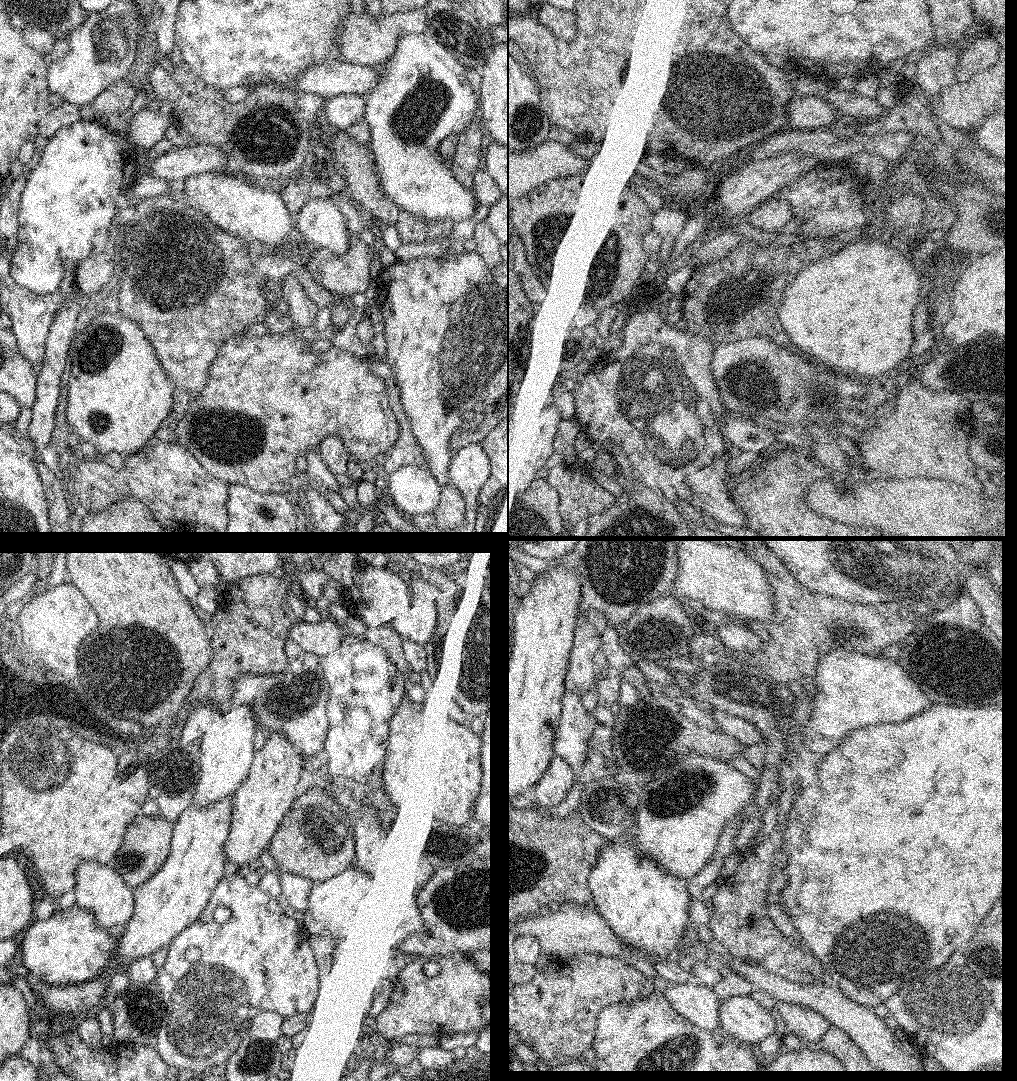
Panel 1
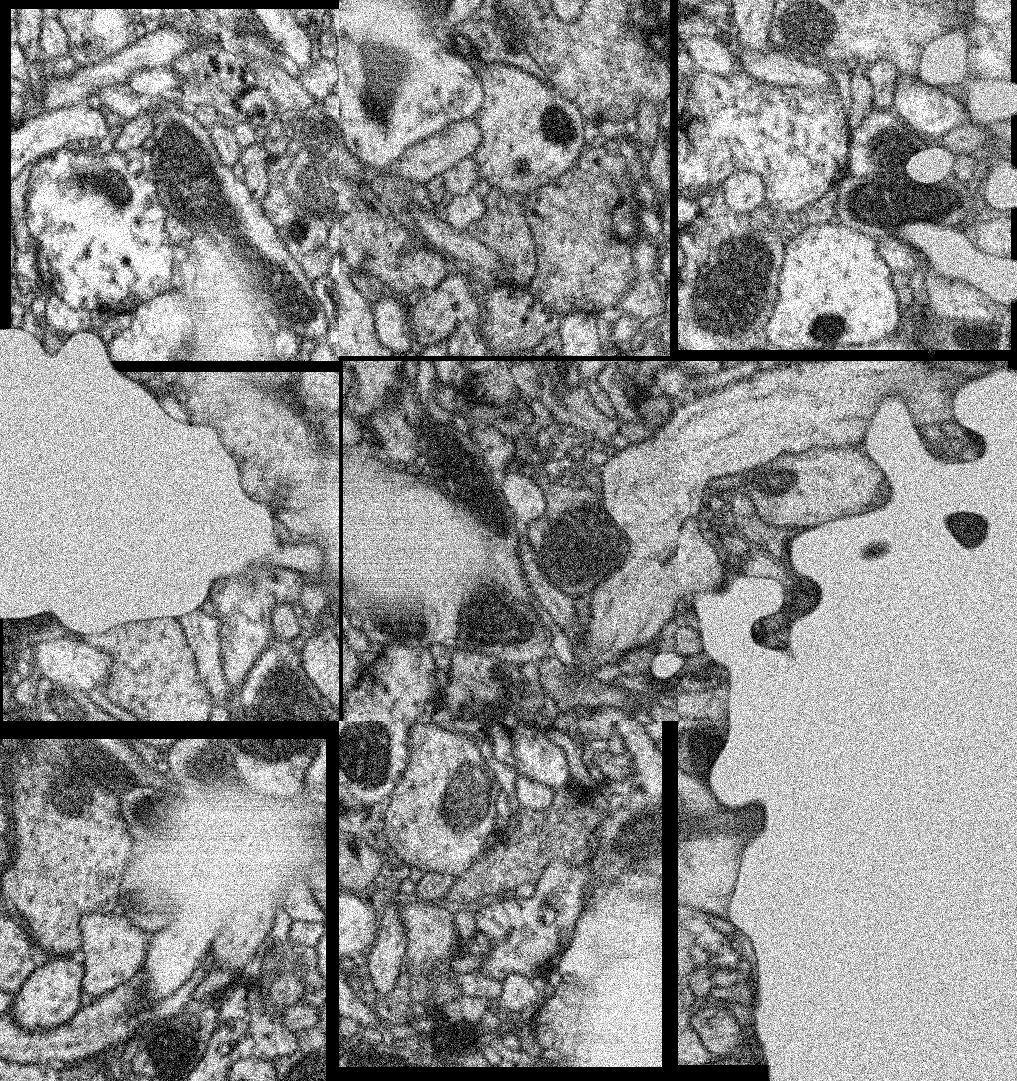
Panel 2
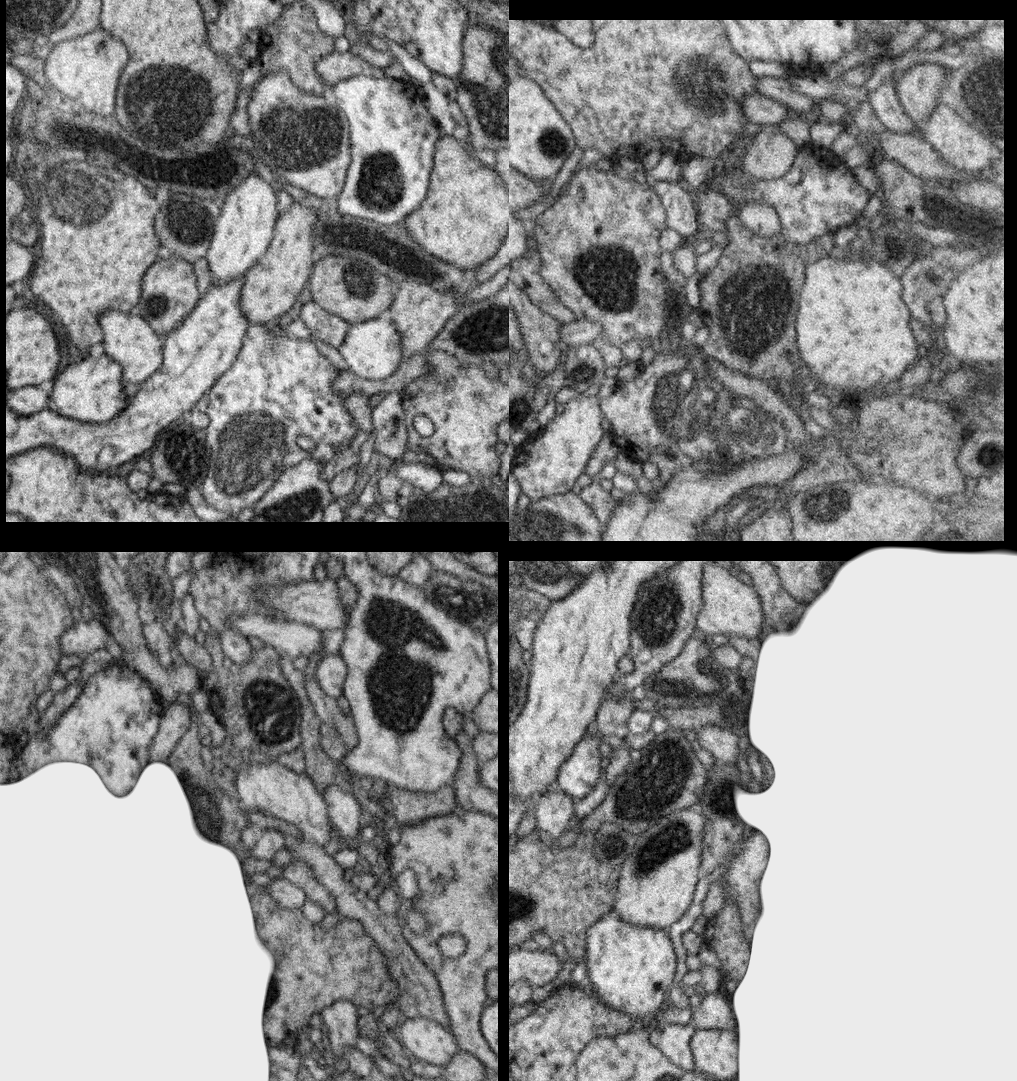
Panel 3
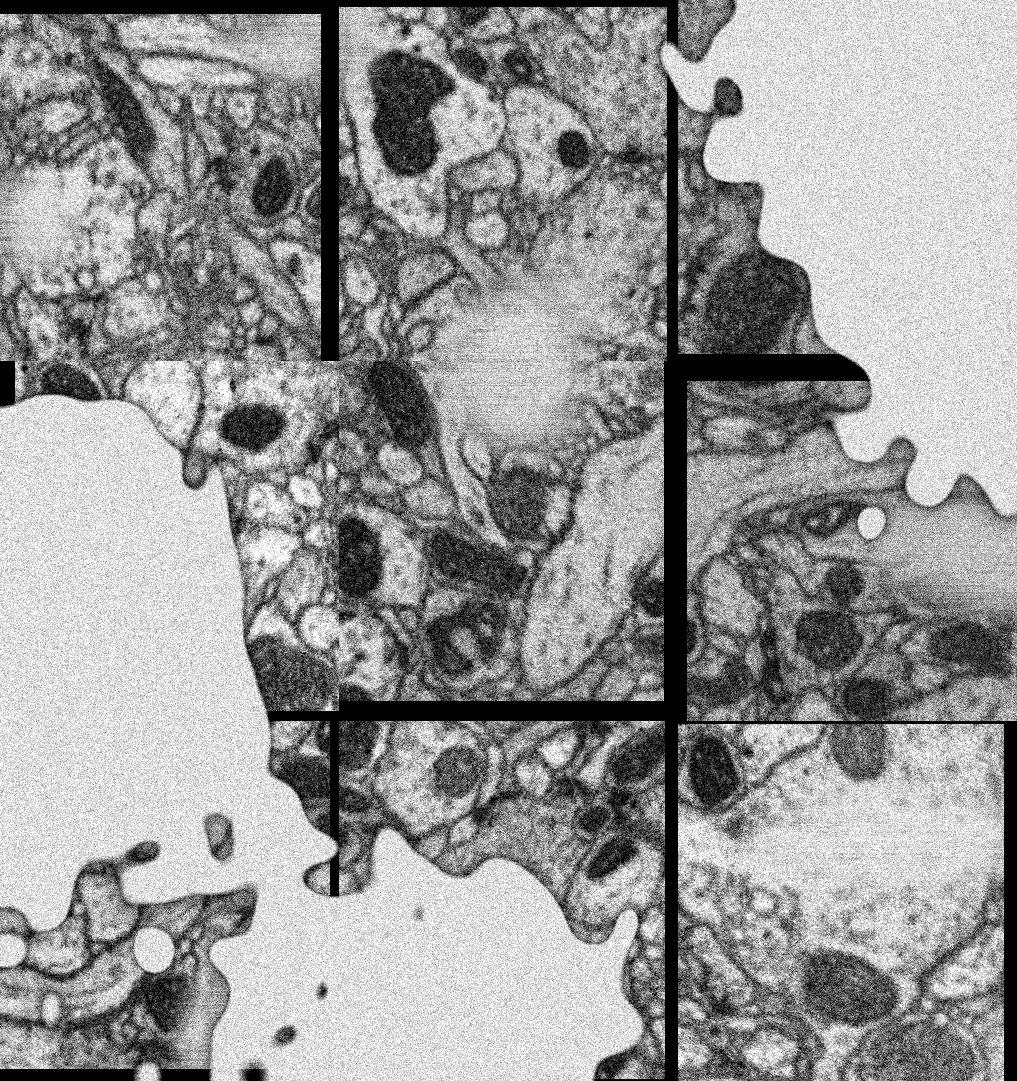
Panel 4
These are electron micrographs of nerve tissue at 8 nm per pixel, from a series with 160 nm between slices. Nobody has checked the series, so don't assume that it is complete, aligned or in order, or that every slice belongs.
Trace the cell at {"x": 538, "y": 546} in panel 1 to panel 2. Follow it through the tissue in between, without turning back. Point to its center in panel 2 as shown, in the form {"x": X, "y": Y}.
{"x": 581, "y": 539}

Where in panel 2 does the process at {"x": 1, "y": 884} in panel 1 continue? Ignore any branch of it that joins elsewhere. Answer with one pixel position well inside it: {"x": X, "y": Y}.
{"x": 0, "y": 959}

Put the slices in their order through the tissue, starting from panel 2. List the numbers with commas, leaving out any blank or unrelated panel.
2, 4, 3, 1

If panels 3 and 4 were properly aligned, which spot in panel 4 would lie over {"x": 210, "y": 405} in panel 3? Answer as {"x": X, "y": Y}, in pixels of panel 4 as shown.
{"x": 194, "y": 948}

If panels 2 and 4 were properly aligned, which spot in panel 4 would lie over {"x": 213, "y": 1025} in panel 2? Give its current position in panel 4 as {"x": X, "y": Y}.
{"x": 203, "y": 973}

